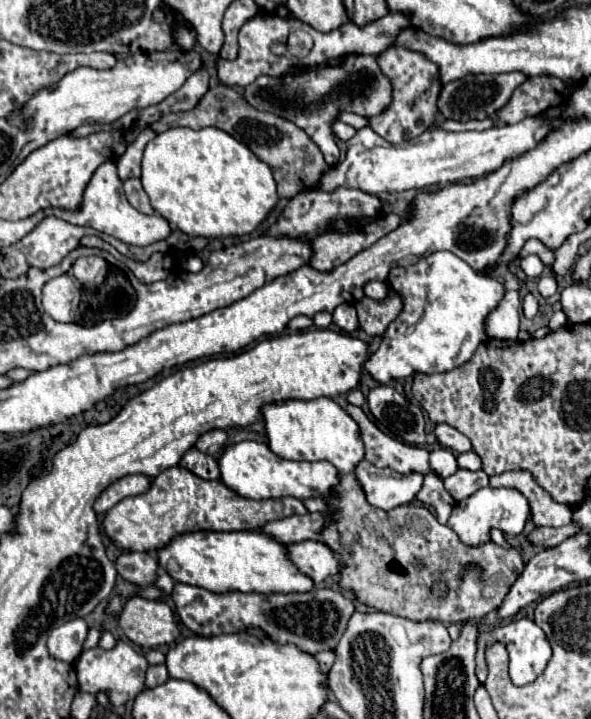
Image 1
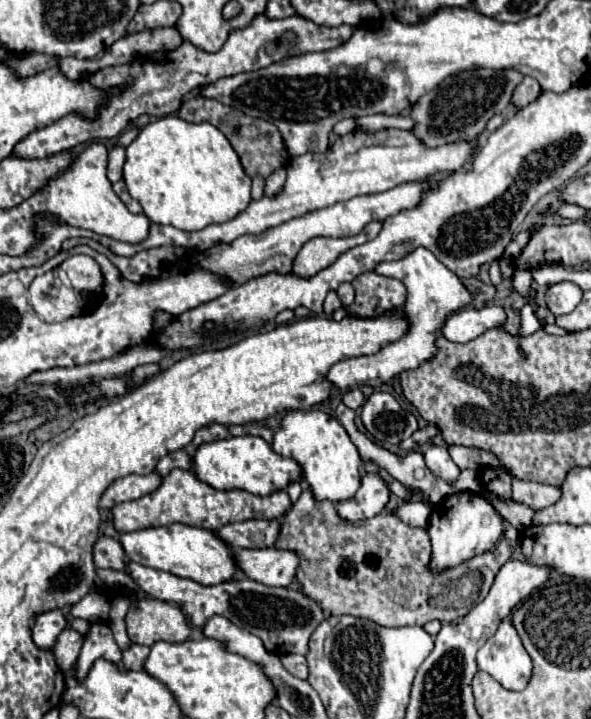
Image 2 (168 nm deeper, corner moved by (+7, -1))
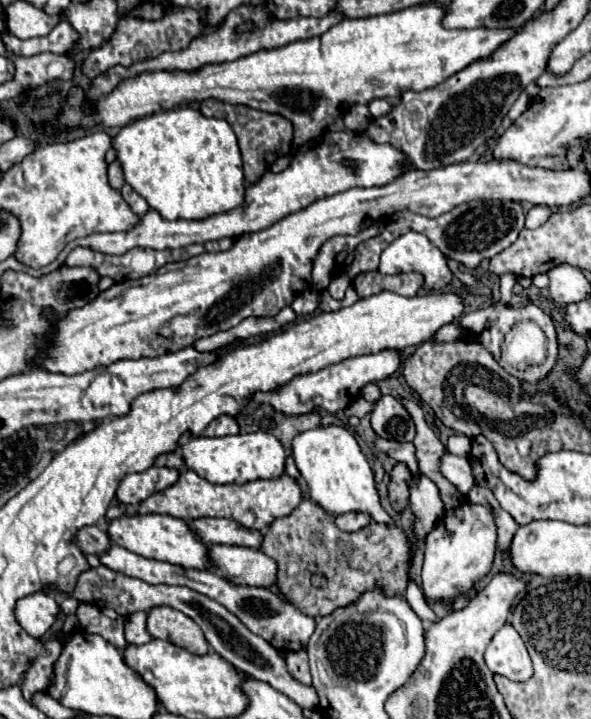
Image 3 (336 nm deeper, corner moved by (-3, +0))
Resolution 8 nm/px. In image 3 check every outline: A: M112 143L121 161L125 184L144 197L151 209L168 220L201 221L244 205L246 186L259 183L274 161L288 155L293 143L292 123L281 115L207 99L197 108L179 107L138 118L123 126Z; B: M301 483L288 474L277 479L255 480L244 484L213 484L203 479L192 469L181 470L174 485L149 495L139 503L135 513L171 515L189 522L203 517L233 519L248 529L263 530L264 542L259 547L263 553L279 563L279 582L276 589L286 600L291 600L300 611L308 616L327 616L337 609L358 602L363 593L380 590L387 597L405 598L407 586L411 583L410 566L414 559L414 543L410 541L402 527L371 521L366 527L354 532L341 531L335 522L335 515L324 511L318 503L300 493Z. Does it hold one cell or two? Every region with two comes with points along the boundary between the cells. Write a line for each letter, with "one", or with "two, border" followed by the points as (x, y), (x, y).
A: two, border (197, 108), (205, 116), (223, 118), (235, 134), (246, 185)
B: two, border (304, 494), (288, 514), (277, 518), (264, 531)

